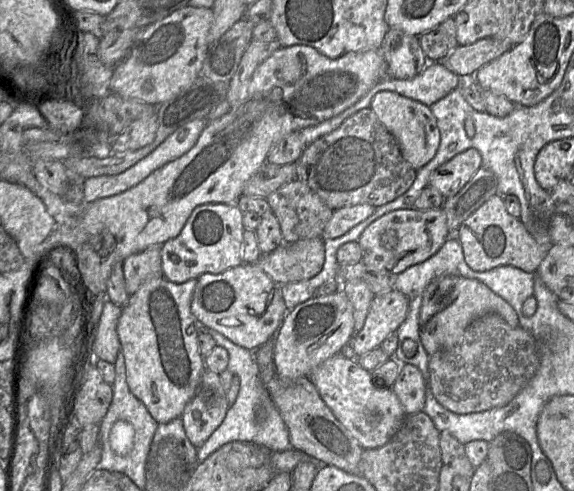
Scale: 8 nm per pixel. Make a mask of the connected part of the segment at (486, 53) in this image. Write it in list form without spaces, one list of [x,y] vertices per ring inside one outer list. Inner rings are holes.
[[[482,38],[477,40],[476,42],[472,44],[467,45],[458,45],[456,48],[454,48],[447,56],[445,56],[440,61],[429,61],[429,62],[441,62],[446,68],[448,68],[453,73],[460,76],[462,79],[466,79],[468,77],[474,76],[475,72],[487,64],[488,62],[496,59],[506,51],[508,51],[511,48],[511,44],[508,41],[502,41],[498,40],[496,38]]]

